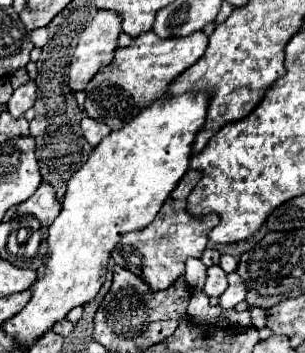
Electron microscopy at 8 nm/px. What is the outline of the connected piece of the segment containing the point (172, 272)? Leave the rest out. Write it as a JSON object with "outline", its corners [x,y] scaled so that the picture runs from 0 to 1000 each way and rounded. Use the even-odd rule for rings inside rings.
{"outline":[[[620,479],[620,490],[600,496],[600,507],[580,518],[567,547],[554,552],[554,564],[534,575],[528,643],[508,626],[508,637],[489,637],[443,660],[436,700],[397,694],[397,700],[370,705],[370,717],[364,717],[370,739],[390,756],[423,762],[430,773],[443,773],[469,796],[482,796],[482,807],[495,807],[495,819],[508,819],[508,824],[548,819],[561,802],[574,802],[580,785],[593,785],[613,728],[659,728],[666,705],[679,700],[679,660],[718,632],[711,609],[672,609],[652,620],[652,615],[626,615],[607,598],[607,564],[626,547],[626,513],[652,513],[652,484]],[[620,501],[646,501],[646,507],[620,507]],[[567,581],[580,581],[580,592]]]}

